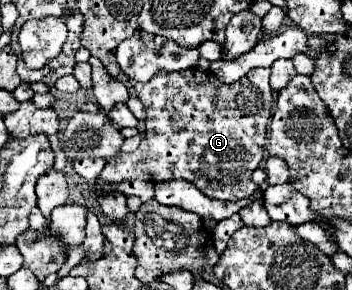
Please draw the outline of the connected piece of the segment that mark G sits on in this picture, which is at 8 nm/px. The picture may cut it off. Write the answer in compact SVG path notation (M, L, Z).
M195 67L177 73L159 71L157 75L153 75L149 83L141 84L137 81L131 83L147 113L145 117L147 135L133 153L119 153L107 161L101 173L103 181L119 183L129 179L143 179L159 183L169 179L185 179L207 197L223 201L239 201L257 191L251 173L263 161L263 145L267 137L267 123L271 117L273 91L269 87L269 69L253 69L249 71L249 75L245 75L245 79L239 79L237 83L231 85L221 83L213 73Z

